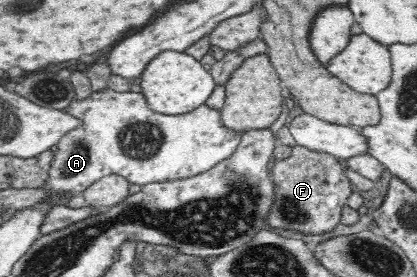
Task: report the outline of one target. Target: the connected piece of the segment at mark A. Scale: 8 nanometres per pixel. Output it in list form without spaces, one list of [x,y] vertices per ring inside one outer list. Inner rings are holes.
[[[106,88],[98,92],[94,91],[84,100],[74,99],[72,104],[67,106],[66,111],[74,115],[76,118],[81,118],[83,121],[77,129],[74,129],[72,132],[62,137],[61,141],[58,142],[54,150],[54,160],[53,166],[50,167],[49,180],[46,181],[43,188],[49,188],[49,190],[71,190],[74,194],[82,194],[83,190],[86,190],[91,184],[94,184],[97,180],[100,180],[102,177],[109,174],[125,176],[131,184],[138,184],[141,187],[152,182],[164,182],[164,180],[167,180],[168,178],[188,178],[188,176],[200,174],[202,171],[210,170],[210,167],[218,164],[221,160],[228,158],[230,154],[234,154],[234,151],[238,148],[239,139],[241,136],[241,133],[227,132],[226,129],[222,128],[222,123],[220,123],[220,110],[213,109],[204,104],[199,106],[196,110],[186,114],[165,115],[154,112],[148,106],[146,97],[142,92],[118,92],[113,91],[110,88]]]

